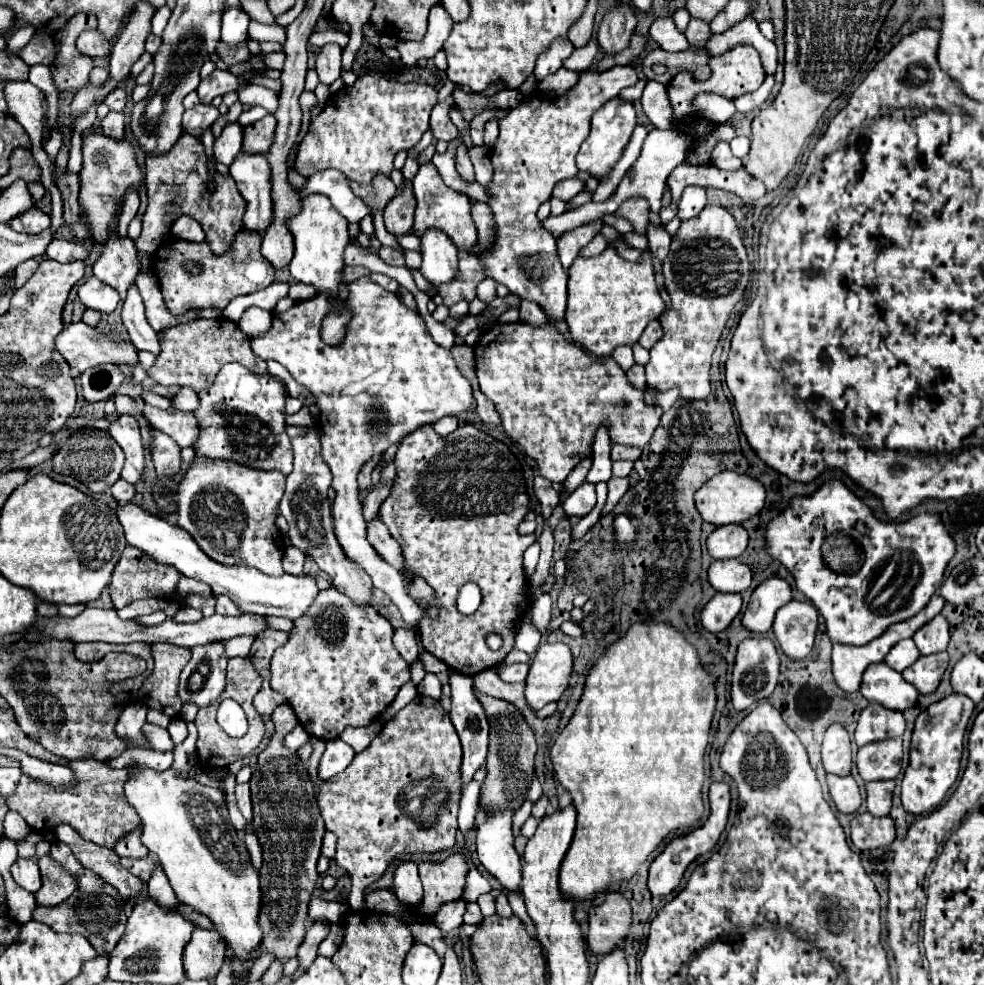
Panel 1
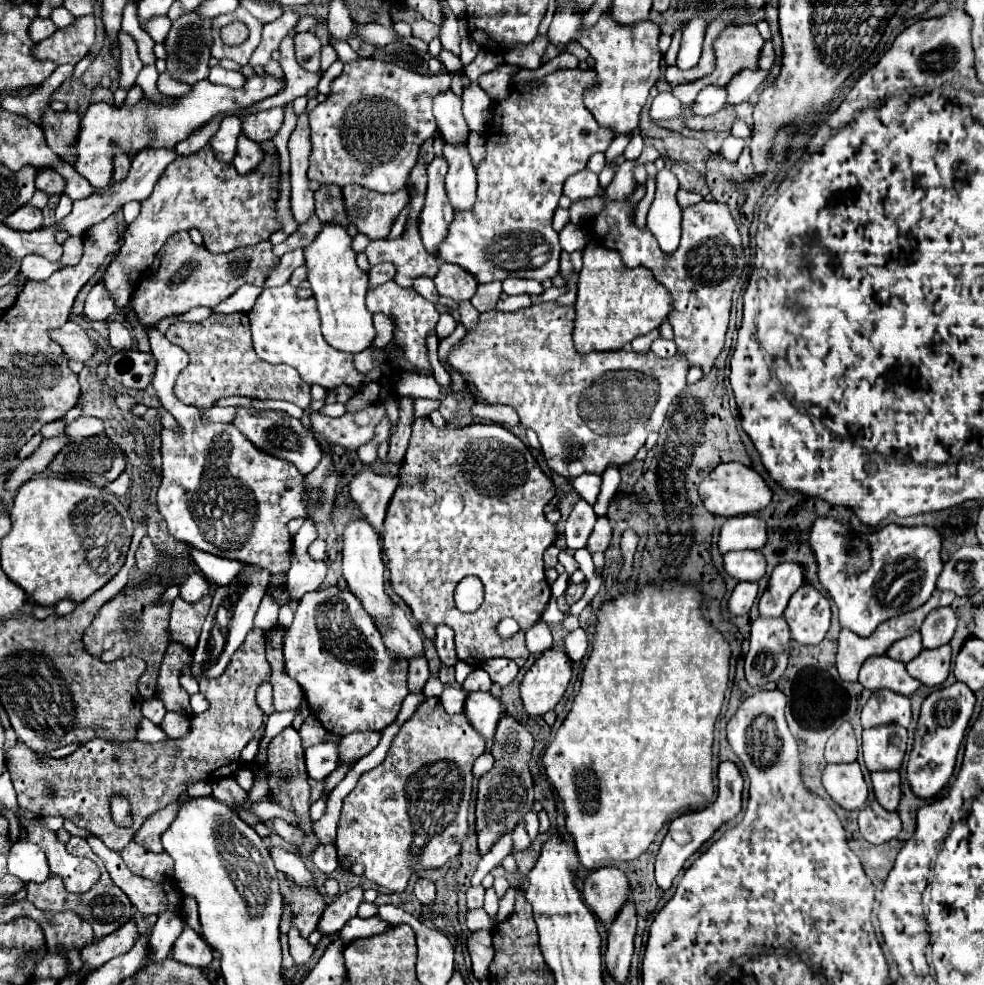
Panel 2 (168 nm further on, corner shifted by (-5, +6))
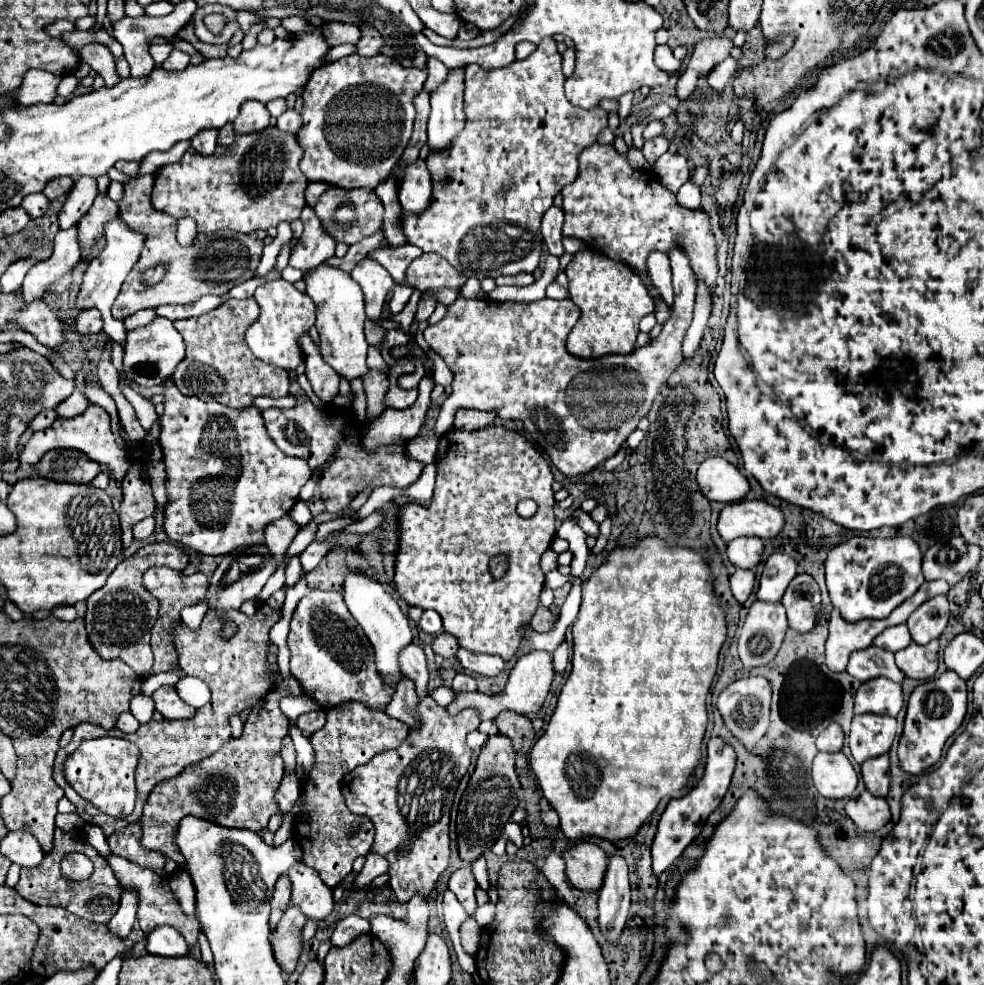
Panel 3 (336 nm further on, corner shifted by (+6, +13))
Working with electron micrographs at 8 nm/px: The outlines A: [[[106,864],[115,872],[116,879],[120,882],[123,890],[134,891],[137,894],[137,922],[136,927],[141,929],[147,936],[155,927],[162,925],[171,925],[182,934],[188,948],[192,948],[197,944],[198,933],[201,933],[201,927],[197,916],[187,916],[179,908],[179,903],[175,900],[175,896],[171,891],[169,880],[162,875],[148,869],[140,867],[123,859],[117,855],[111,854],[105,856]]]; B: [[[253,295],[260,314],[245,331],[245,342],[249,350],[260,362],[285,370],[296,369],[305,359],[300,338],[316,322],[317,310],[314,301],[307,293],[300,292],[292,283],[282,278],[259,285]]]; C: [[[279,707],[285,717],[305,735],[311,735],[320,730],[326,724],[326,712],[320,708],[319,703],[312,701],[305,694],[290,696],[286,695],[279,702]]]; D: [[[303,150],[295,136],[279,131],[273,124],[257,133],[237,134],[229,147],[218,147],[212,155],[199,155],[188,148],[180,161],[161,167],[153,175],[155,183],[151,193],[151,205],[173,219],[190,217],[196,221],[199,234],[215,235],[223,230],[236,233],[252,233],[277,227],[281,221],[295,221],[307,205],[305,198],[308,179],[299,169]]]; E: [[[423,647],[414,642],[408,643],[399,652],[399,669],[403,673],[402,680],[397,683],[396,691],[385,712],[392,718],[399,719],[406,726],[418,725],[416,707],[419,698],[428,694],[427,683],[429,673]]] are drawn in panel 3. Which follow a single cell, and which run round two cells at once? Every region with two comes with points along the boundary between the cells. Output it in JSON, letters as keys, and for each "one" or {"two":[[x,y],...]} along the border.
{"A":"one","B":"one","C":{"two":[[320,709],[303,712],[295,721]]},"D":"one","E":{"two":[[403,676],[407,676],[412,681],[418,698]]}}

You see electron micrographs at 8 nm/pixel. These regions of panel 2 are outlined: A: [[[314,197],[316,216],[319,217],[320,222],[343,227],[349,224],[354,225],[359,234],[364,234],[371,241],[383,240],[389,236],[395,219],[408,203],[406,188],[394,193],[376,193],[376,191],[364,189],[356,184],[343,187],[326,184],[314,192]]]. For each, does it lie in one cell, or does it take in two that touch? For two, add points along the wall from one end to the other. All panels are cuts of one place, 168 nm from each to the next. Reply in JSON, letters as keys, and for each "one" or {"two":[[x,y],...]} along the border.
{"A":{"two":[[341,187],[342,202],[349,223]]}}

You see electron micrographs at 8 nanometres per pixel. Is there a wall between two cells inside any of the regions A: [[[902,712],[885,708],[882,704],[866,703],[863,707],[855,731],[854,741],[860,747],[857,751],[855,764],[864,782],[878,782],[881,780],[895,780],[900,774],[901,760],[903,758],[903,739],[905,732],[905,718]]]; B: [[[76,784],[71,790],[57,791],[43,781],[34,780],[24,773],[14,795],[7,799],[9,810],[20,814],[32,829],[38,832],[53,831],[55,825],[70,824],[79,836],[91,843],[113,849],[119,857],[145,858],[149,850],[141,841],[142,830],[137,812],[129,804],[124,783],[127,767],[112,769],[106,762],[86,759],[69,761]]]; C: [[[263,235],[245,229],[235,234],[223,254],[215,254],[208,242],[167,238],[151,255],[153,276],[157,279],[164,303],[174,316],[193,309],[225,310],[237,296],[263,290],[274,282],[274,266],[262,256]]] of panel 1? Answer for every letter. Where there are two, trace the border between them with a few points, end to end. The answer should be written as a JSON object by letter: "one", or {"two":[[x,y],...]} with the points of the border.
{"A":{"two":[[900,737],[880,739],[865,743],[860,747]]},"B":{"two":[[139,826],[125,833],[114,844],[113,849]]},"C":"one"}

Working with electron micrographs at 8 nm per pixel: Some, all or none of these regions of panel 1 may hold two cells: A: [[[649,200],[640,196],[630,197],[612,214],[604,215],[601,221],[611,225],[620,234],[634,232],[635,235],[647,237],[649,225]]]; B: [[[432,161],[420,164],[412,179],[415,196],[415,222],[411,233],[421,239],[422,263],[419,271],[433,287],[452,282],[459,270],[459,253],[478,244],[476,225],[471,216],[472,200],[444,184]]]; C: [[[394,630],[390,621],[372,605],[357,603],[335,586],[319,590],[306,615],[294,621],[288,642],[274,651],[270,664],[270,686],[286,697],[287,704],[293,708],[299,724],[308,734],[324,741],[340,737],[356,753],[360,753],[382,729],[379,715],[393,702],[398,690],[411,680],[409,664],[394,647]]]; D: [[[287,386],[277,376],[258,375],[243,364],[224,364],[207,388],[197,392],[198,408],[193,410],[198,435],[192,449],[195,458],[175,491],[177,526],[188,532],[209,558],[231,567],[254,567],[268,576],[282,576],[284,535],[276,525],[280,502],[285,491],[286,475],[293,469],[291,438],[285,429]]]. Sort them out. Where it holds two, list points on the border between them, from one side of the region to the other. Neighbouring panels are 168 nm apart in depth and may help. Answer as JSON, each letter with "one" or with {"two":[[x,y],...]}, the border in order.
{"A":{"two":[[612,213],[623,217],[631,225],[632,231]]},"B":{"two":[[422,239],[429,230],[439,230],[454,244],[454,247],[459,252]]},"C":{"two":[[378,717],[375,716],[365,725],[347,726],[339,734],[340,736]]},"D":{"two":[[195,457],[206,458],[209,461],[230,459],[243,466],[276,470],[285,475]]}}

